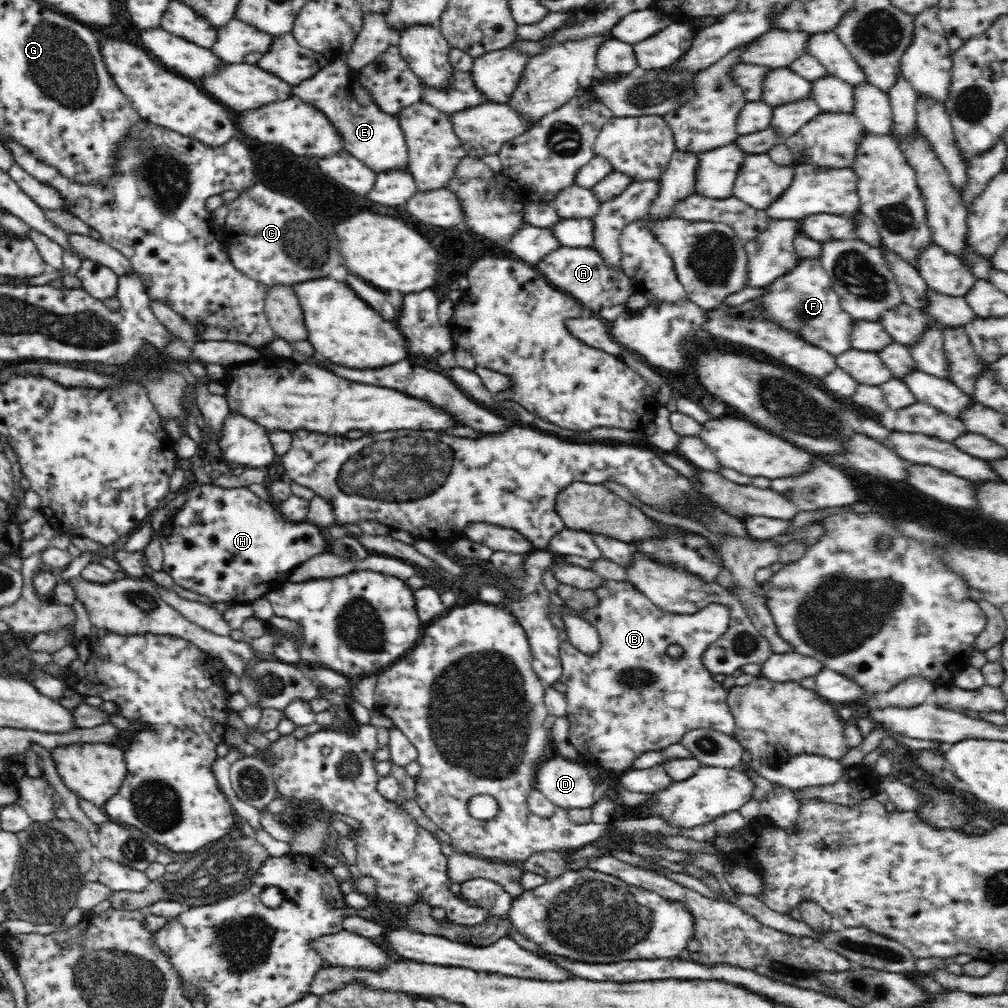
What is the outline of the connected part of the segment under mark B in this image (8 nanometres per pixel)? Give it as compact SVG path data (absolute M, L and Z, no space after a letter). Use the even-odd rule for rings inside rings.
M604 580L599 587L595 588L596 606L588 607L584 612L579 612L586 622L589 622L598 631L600 637L600 650L596 654L589 656L583 654L581 650L576 649L570 641L565 641L560 644L561 664L563 667L563 674L561 682L566 685L565 699L567 700L567 719L571 726L569 727L569 735L567 740L570 741L572 746L578 750L582 757L586 758L587 765L598 767L600 770L607 769L621 773L630 768L631 764L644 752L658 752L663 748L681 742L681 736L689 730L696 730L697 728L712 729L718 732L723 732L727 735L732 735L735 729L735 721L731 714L730 708L726 700L728 691L724 689L723 684L714 682L713 672L705 666L703 656L706 650L713 644L717 643L717 638L722 636L723 632L729 625L730 613L726 605L722 604L709 604L706 608L696 611L695 613L684 615L680 613L671 613L661 608L658 608L644 593L634 587L632 583L617 580ZM677 644L684 648L684 656L678 659L671 658L667 654L667 647Z

